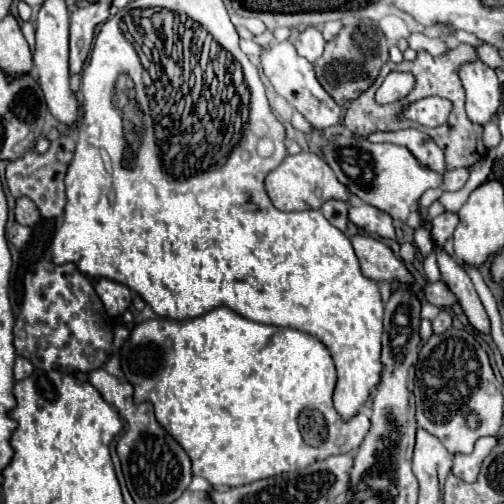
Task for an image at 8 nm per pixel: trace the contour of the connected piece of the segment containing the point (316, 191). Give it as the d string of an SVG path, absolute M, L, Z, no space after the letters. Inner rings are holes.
M300 152L296 156L286 156L282 164L266 176L266 192L272 204L284 212L298 212L298 210L320 210L320 206L328 200L342 200L350 202L352 194L344 184L340 184L324 162L322 156L312 152Z

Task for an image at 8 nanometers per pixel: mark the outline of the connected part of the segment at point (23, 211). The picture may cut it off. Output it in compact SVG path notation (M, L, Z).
M20 198L16 202L14 214L16 214L16 220L20 224L24 224L24 226L34 226L40 220L40 214L38 214L36 204L32 204L32 200L28 200L28 198Z

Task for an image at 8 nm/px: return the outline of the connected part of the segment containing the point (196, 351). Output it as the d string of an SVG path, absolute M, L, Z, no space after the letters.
M226 306L214 308L208 314L192 318L192 320L162 322L162 318L154 318L154 320L146 320L146 322L138 324L130 334L130 340L122 346L122 370L126 374L126 380L134 386L136 404L140 404L140 402L152 402L154 404L156 420L162 424L162 428L170 436L174 436L178 440L178 444L190 456L192 474L206 478L212 486L244 486L244 484L250 484L250 482L256 482L262 478L278 476L282 472L294 472L294 470L308 468L310 464L326 460L328 456L346 454L350 450L356 450L360 446L360 440L364 440L364 432L368 432L368 428L370 428L370 420L366 414L358 412L356 416L344 420L336 412L336 408L332 406L336 370L334 370L334 362L332 362L330 352L326 350L326 346L318 338L314 338L306 332L294 330L294 328L280 328L280 326L268 326L268 324L252 322L248 318L242 318L240 314L236 314L234 310L230 310Z

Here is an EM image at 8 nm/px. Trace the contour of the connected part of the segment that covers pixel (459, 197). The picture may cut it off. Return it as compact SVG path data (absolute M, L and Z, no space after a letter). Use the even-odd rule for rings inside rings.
M466 184L462 190L458 190L458 192L444 192L442 196L440 196L440 204L446 208L446 212L458 212L460 210L460 206L464 204L464 200L468 198L468 194L472 192L472 186L470 184Z

